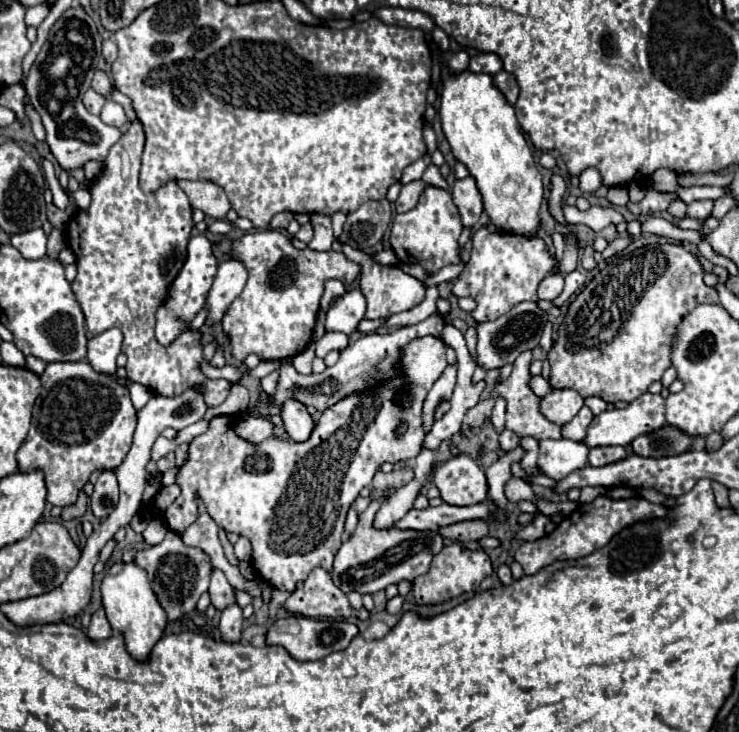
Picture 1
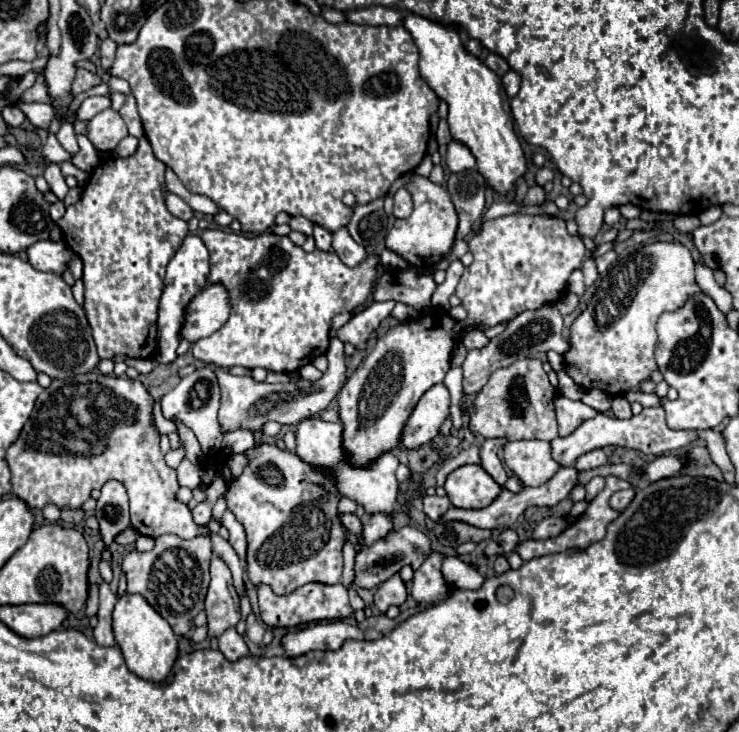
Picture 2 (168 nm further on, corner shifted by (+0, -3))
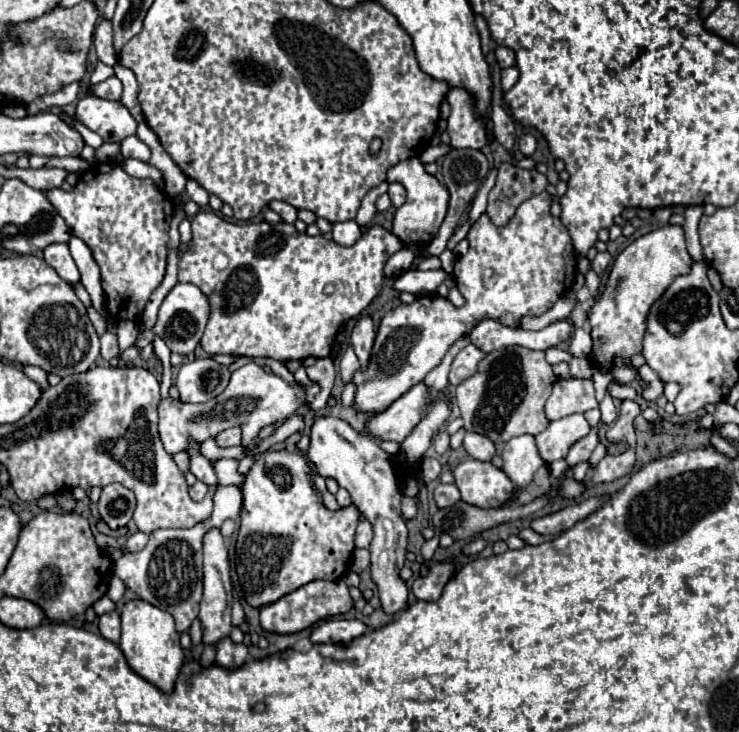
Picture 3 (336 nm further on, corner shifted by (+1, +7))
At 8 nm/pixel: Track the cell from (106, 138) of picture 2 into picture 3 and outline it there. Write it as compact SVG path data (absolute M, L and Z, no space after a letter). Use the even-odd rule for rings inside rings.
M84 96L78 102L76 120L80 120L92 132L100 134L104 142L122 142L126 136L136 134L136 126L138 126L136 120L132 118L132 114L128 112L128 108L122 102L110 102L110 100L102 100L102 98L96 98L96 96Z

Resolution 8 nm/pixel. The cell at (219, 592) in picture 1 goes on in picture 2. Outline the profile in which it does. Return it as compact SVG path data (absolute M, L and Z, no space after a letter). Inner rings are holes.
M219 556L211 558L211 584L205 598L205 614L207 630L213 638L221 636L241 620L239 598L231 588L231 572Z

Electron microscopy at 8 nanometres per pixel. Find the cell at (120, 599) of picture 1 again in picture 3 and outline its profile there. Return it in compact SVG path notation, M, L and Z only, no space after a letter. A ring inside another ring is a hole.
M128 600L122 608L122 636L120 636L120 648L130 664L130 668L146 678L148 682L156 684L160 690L170 692L174 686L174 680L180 672L184 652L180 646L180 634L174 628L174 618L150 602L142 600Z

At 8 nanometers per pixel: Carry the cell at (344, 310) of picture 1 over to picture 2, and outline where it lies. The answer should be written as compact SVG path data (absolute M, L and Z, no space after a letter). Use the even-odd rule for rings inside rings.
M387 300L387 302L375 302L361 312L353 314L349 324L345 324L341 330L331 330L331 336L339 336L343 342L351 342L355 348L363 350L367 344L367 338L371 332L375 332L381 324L383 318L387 318L397 302Z

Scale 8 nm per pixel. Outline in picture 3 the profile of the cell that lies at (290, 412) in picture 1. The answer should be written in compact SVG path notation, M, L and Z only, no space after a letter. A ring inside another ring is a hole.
M320 416L312 422L308 460L316 466L322 478L334 478L338 486L346 488L352 496L352 504L368 522L372 522L374 538L368 548L372 554L372 578L378 584L384 612L396 614L404 608L408 598L408 588L398 576L406 560L404 554L408 544L408 530L402 518L402 492L398 486L398 474L394 474L394 462L390 462L390 458L394 456L384 452L376 438L354 430L340 418Z

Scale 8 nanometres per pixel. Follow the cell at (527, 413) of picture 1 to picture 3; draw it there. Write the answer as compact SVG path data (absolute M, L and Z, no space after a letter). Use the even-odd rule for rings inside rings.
M508 346L486 354L478 366L478 372L456 388L456 400L462 412L464 428L490 438L494 444L508 442L520 434L540 434L550 424L544 404L554 382L556 376L542 350Z

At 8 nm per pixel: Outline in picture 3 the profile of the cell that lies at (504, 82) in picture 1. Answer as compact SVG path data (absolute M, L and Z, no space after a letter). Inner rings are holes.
M510 66L506 70L502 70L502 90L510 90L514 84L518 82L518 68Z

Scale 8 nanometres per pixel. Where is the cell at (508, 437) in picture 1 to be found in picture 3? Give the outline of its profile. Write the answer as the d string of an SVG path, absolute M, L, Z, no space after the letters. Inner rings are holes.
M468 432L464 436L464 448L472 458L482 460L482 462L492 462L492 458L496 456L494 442L490 442L490 438L480 436L476 432Z

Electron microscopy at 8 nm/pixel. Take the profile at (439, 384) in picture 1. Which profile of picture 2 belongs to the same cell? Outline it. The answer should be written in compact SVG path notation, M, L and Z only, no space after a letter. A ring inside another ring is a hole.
M435 384L421 396L409 420L405 422L405 428L401 432L401 446L419 448L421 444L431 442L439 434L439 428L447 416L449 390L445 388L445 384Z

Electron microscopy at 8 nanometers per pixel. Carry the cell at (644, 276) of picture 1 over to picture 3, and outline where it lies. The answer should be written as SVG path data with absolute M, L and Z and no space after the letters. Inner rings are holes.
M662 226L646 236L640 236L626 246L608 274L608 282L600 298L588 312L588 324L592 334L592 358L600 368L612 368L614 356L624 358L626 364L632 356L642 352L642 334L646 334L646 314L650 306L666 292L666 286L674 278L688 274L692 258L686 250L682 226Z

